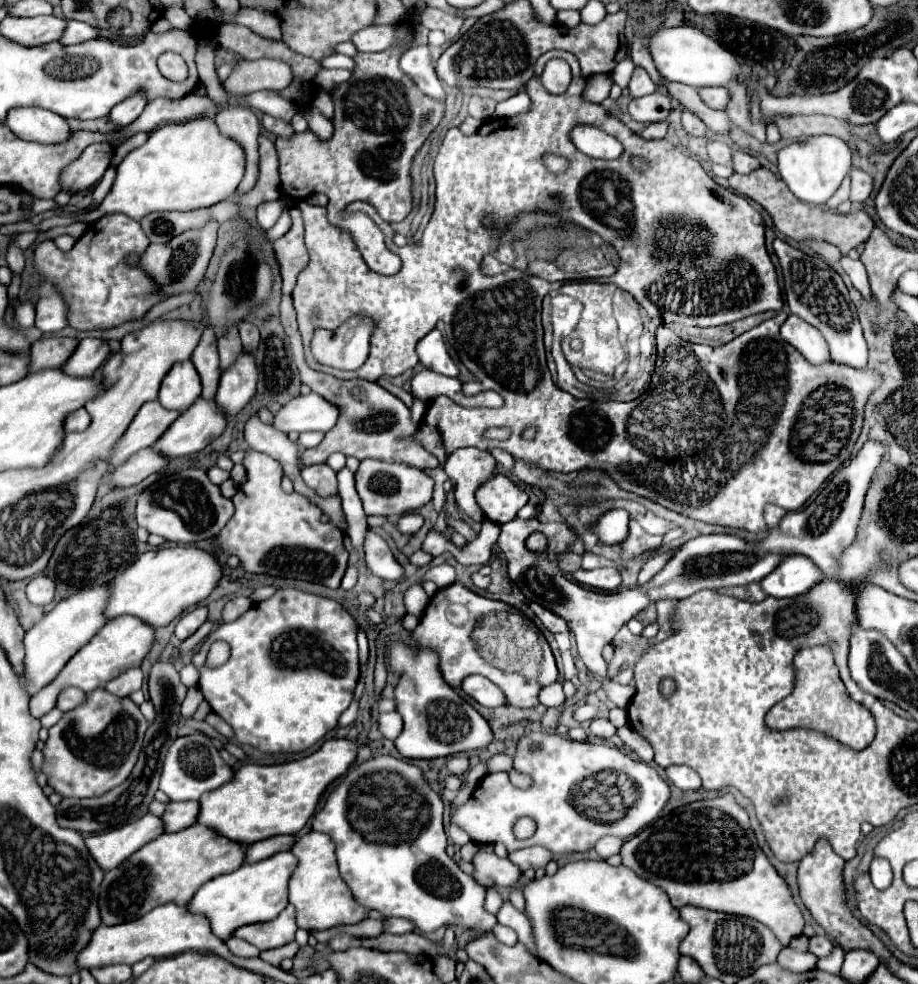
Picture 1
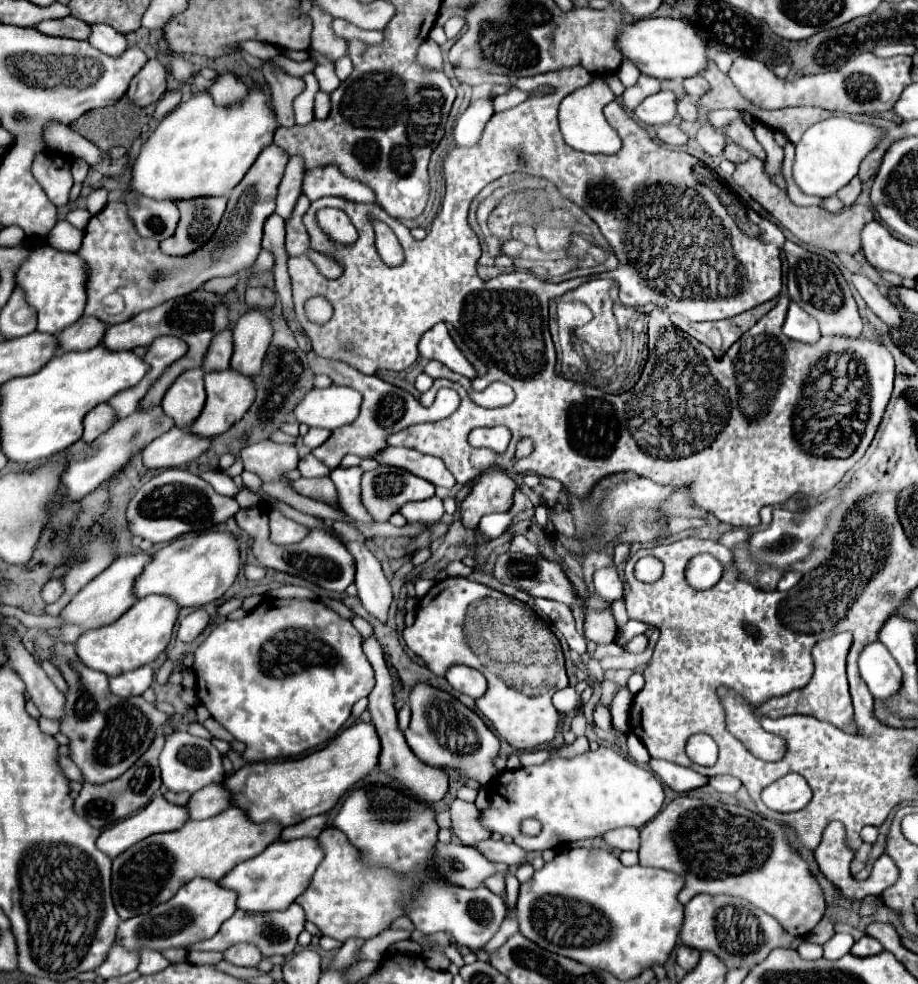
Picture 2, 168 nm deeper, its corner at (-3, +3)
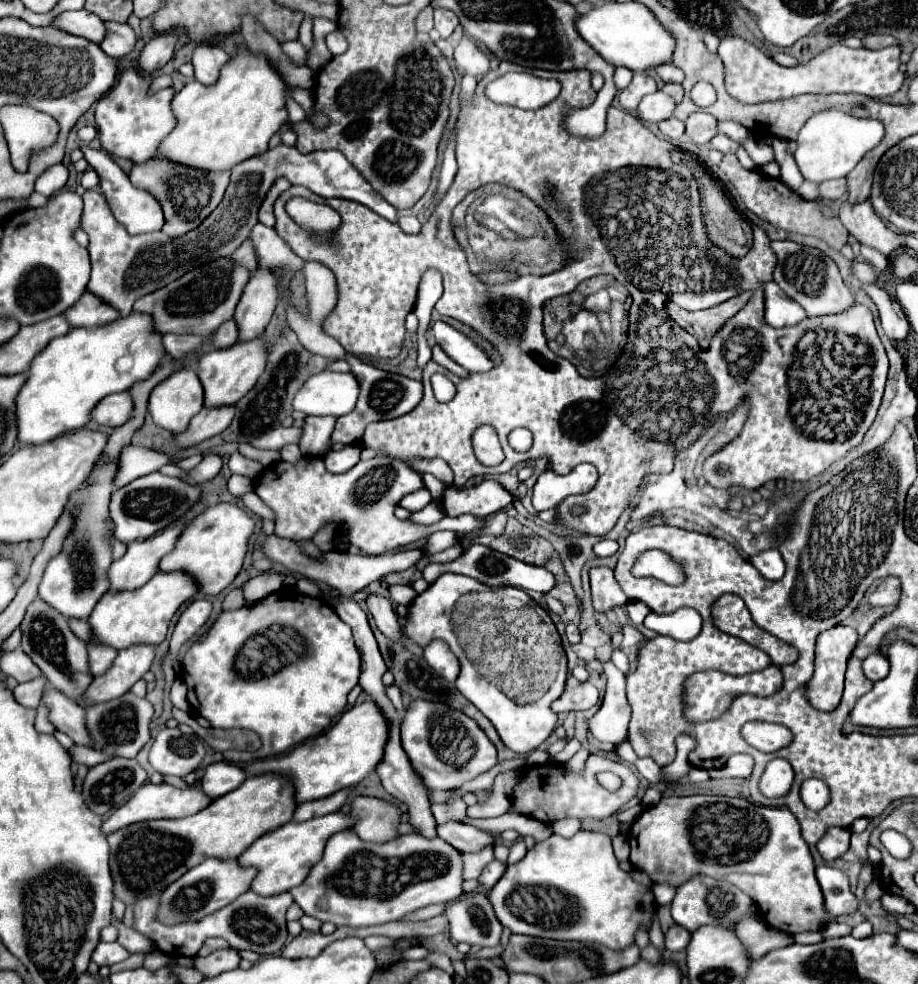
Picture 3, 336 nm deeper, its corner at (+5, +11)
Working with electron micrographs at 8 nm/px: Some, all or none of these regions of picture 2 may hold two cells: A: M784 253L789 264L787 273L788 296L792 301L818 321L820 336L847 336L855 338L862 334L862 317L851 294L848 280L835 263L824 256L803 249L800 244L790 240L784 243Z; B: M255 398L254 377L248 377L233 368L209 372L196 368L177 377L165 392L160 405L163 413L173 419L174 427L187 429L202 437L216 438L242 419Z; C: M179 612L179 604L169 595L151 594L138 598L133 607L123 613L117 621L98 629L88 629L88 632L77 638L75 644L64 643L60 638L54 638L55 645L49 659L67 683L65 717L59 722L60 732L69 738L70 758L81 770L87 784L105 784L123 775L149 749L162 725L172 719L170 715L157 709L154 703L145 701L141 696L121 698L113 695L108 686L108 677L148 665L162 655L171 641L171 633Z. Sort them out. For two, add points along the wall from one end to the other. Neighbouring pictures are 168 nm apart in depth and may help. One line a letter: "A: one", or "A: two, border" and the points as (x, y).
A: one
B: two, border (205, 371), (203, 373), (205, 402), (199, 414), (186, 428)
C: two, border (75, 644), (76, 654), (83, 663), (93, 669), (104, 672), (108, 676)

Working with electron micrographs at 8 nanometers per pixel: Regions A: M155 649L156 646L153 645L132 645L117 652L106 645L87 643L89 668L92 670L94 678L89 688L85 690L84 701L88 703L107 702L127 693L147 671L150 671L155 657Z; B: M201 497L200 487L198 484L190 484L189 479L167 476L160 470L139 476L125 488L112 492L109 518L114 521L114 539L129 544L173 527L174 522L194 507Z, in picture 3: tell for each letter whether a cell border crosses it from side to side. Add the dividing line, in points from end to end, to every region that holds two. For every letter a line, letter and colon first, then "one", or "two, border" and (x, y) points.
A: two, border (118, 652), (109, 667), (94, 678)
B: one

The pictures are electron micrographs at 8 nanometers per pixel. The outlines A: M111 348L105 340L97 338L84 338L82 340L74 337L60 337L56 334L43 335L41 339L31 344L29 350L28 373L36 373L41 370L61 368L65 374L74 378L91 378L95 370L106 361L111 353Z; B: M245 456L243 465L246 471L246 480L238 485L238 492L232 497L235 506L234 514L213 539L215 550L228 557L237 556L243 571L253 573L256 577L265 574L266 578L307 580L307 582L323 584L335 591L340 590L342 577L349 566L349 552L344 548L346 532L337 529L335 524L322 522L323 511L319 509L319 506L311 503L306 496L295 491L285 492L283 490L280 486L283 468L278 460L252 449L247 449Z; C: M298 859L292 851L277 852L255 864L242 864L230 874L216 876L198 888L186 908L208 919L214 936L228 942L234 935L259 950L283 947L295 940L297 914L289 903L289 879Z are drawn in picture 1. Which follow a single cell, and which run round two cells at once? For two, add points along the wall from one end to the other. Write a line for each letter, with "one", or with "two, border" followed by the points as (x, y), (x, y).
A: two, border (79, 340), (71, 354), (61, 367)
B: one
C: two, border (288, 902), (272, 919), (247, 923), (239, 927), (233, 934)

